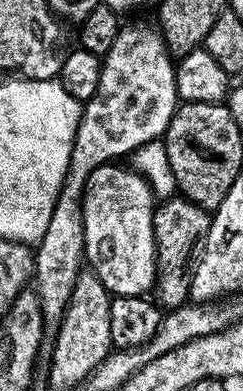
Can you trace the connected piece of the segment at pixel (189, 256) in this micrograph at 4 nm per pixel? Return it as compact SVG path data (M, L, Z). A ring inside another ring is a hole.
M181 197L163 199L155 206L154 266L156 274L152 295L159 308L173 309L187 306L190 299L190 276L206 244L211 218L211 212Z

